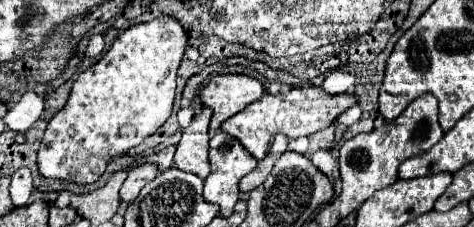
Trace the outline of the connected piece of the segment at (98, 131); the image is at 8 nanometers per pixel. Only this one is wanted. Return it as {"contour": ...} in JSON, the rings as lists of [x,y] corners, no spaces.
{"contour":[[[158,17],[148,23],[132,25],[124,33],[120,33],[108,53],[96,65],[80,73],[66,105],[48,123],[38,149],[40,175],[76,185],[94,183],[100,179],[100,175],[106,171],[106,165],[114,157],[128,153],[128,149],[140,145],[146,137],[154,135],[172,113],[176,71],[184,57],[184,51],[186,35],[182,31],[182,25],[172,17]]]}

